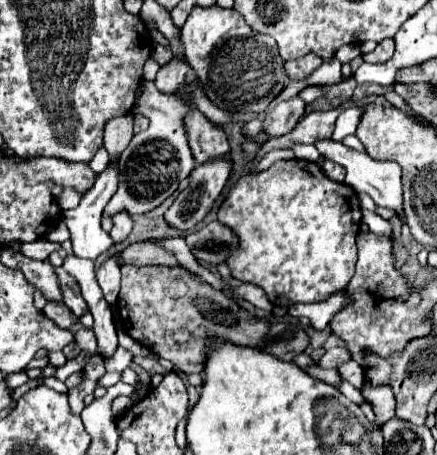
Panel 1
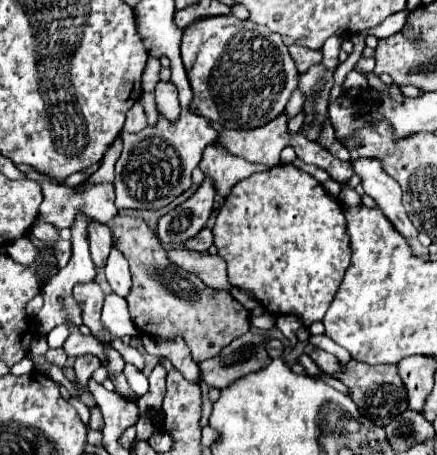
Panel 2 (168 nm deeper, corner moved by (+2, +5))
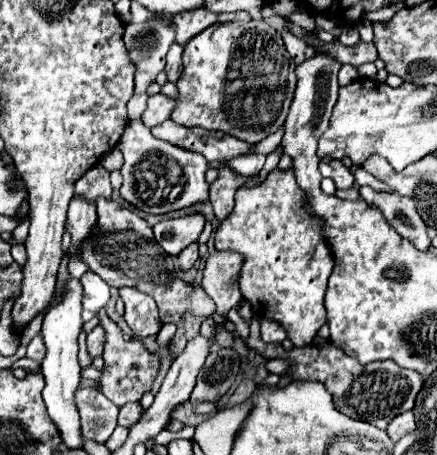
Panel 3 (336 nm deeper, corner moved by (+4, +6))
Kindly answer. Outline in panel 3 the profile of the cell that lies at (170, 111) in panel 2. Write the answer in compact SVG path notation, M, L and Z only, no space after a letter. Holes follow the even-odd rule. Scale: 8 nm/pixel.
M155 94L149 98L147 102L147 108L141 116L141 122L147 126L147 128L153 128L153 126L159 126L163 124L165 120L169 120L171 112L173 112L173 98L167 98L163 94Z

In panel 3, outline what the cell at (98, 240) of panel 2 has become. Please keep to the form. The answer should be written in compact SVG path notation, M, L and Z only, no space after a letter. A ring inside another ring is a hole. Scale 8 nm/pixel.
M73 196L69 210L67 210L67 222L65 222L65 228L73 236L73 244L81 244L81 240L85 240L85 236L89 236L93 222L97 222L93 202L89 202L85 198L81 200L81 196Z

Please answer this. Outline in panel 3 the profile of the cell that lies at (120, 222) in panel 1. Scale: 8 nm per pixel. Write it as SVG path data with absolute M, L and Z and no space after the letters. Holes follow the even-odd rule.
M121 288L119 296L125 302L125 322L137 338L157 336L161 330L161 320L157 314L157 304L149 294L137 292L135 288Z

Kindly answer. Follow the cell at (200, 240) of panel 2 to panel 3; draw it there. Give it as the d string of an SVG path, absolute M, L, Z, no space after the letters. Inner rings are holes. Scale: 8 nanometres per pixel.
M191 244L189 248L185 248L185 252L181 252L181 256L177 256L177 264L179 264L179 268L181 268L183 272L189 270L189 268L193 268L197 260L199 260L197 244Z

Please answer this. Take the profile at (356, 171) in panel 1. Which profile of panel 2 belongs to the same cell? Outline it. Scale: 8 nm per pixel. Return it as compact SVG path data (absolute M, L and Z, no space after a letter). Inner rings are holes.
M361 157L351 161L353 171L361 177L361 185L369 197L373 197L379 205L379 209L387 215L387 219L393 223L393 227L403 237L415 237L417 229L413 227L411 219L407 217L407 211L401 203L401 187L399 183L383 169L383 161L375 157Z

